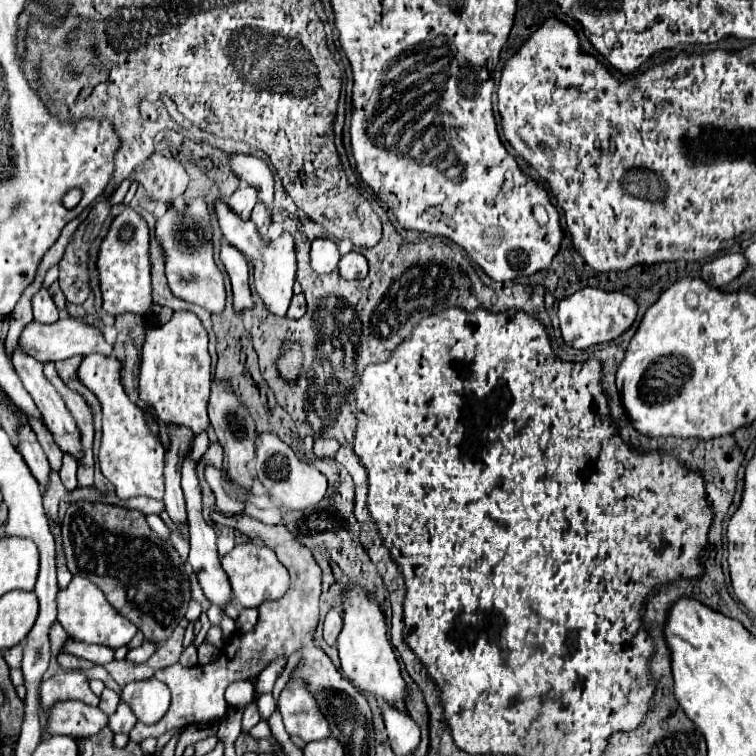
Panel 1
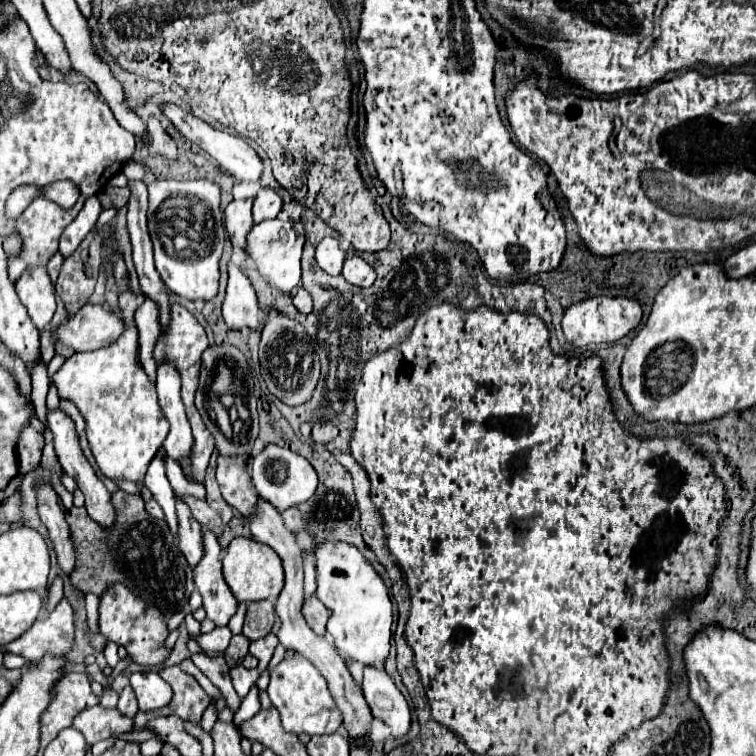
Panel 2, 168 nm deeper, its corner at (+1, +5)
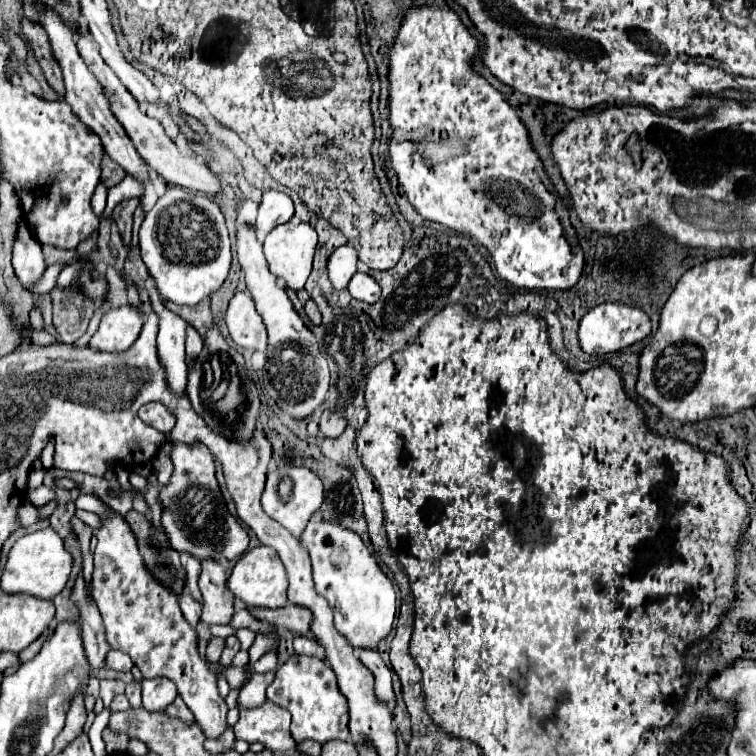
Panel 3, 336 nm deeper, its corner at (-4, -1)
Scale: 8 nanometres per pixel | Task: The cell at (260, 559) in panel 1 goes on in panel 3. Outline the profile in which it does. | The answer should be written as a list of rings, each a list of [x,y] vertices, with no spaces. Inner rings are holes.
[[[258,546],[258,548],[246,550],[236,562],[236,566],[232,568],[232,574],[228,578],[228,588],[232,590],[234,598],[242,600],[246,606],[282,608],[286,604],[288,576],[282,560],[278,558],[278,552],[270,546]]]

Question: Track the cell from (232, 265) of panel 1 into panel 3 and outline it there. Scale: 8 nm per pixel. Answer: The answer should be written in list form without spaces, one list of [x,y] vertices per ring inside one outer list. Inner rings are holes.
[[[236,292],[226,310],[232,340],[244,350],[266,350],[266,328],[248,292]]]

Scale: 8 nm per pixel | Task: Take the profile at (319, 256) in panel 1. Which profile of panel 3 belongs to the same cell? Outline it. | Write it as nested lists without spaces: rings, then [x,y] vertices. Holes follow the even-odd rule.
[[[344,244],[340,248],[336,248],[328,260],[328,274],[330,274],[330,282],[336,290],[344,290],[350,282],[350,278],[356,272],[356,250],[350,244]]]

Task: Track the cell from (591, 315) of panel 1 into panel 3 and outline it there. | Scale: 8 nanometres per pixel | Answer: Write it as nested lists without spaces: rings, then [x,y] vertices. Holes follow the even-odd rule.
[[[604,302],[586,312],[580,320],[578,328],[578,340],[580,348],[586,354],[608,354],[616,352],[622,348],[628,348],[634,342],[644,340],[650,334],[650,318],[646,316],[644,310],[632,308],[626,304],[614,304],[614,302]]]

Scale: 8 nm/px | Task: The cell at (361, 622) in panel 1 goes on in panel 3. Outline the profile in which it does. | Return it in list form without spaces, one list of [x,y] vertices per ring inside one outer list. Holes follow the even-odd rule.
[[[310,520],[300,540],[312,558],[316,592],[328,600],[334,612],[336,630],[352,644],[356,652],[362,652],[364,648],[378,648],[394,626],[396,592],[394,584],[380,570],[360,536],[332,522]]]

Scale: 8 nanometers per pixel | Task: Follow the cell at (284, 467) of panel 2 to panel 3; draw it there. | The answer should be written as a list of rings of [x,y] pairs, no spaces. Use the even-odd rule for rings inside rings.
[[[284,466],[284,468],[276,468],[274,472],[268,472],[266,488],[262,492],[262,508],[270,518],[274,518],[286,530],[290,530],[292,536],[300,538],[306,522],[320,508],[322,496],[324,496],[322,482],[312,470],[302,466]]]

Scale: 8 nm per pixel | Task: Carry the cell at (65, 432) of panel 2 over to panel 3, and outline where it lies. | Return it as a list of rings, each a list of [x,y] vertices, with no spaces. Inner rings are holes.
[[[104,504],[106,516],[94,532],[98,538],[94,550],[92,596],[104,618],[106,640],[112,650],[120,650],[132,658],[144,678],[170,678],[178,686],[178,694],[194,712],[196,722],[208,740],[216,740],[228,730],[226,702],[218,696],[216,674],[208,670],[206,660],[196,648],[196,630],[184,620],[174,592],[156,582],[144,568],[136,548],[136,538],[126,518]]]

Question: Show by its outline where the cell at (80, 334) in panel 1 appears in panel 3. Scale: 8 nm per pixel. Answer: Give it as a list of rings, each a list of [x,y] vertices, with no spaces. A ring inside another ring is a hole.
[[[120,306],[102,316],[100,328],[90,338],[88,346],[100,352],[124,352],[134,344],[140,330],[140,312],[132,306]]]

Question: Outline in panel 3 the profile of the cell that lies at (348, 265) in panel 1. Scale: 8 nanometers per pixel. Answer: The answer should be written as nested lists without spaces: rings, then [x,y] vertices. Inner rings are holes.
[[[356,272],[348,284],[350,294],[362,302],[376,302],[380,298],[380,286],[368,272]]]

